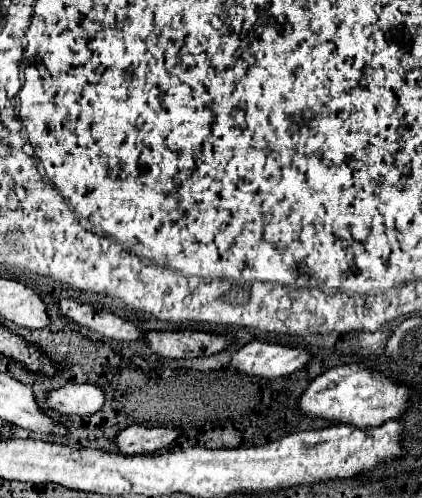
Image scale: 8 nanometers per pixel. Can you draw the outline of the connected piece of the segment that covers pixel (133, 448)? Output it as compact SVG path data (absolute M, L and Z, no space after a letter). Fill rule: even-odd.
M131 425L123 431L119 431L113 437L115 447L123 455L135 455L135 453L157 453L159 449L167 447L179 437L179 431L175 429L163 429L163 427L143 427L143 425Z

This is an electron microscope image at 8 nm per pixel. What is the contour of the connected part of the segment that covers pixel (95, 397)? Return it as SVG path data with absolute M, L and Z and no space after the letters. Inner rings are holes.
M67 383L45 393L49 409L61 415L93 415L103 407L103 391L89 383Z

